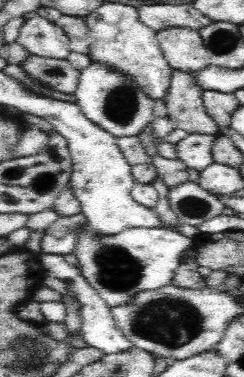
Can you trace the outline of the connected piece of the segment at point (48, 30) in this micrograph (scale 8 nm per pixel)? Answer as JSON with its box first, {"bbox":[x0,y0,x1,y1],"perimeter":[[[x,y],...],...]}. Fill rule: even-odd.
{"bbox":[16,16,71,59],"perimeter":[[[41,16],[25,19],[16,42],[24,46],[31,55],[67,59],[71,52],[66,32]]]}

